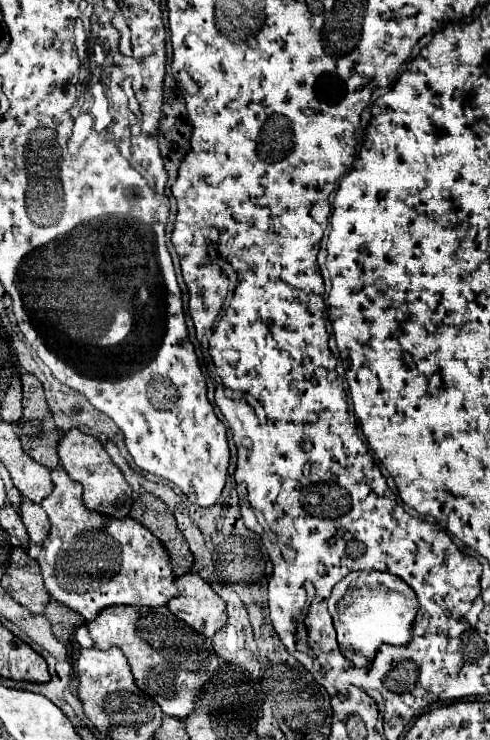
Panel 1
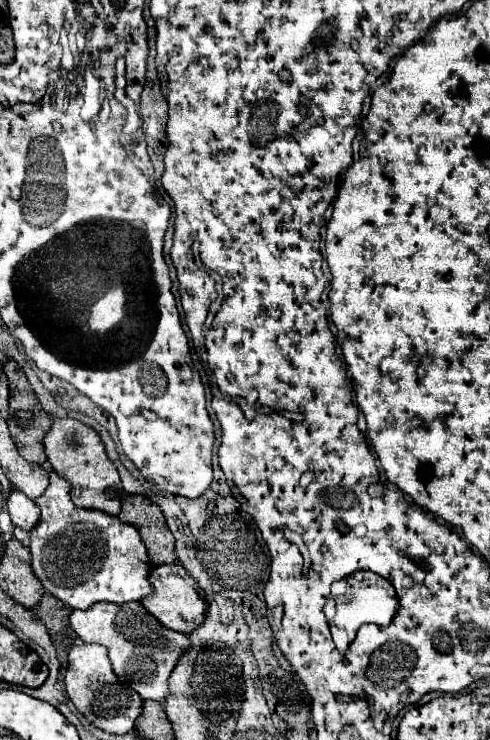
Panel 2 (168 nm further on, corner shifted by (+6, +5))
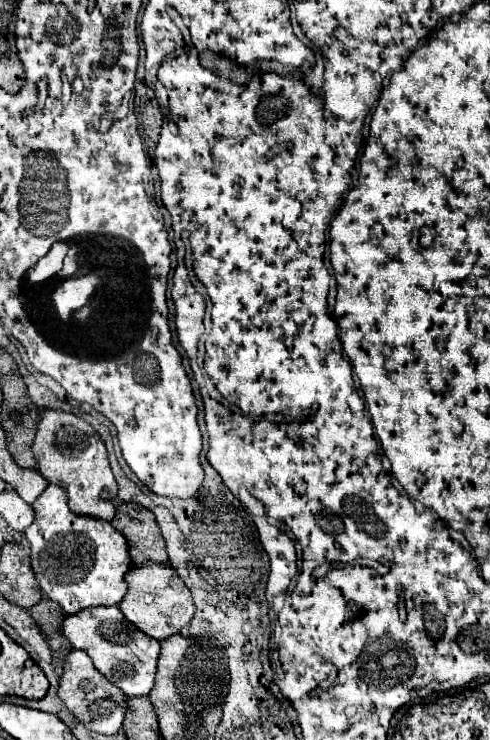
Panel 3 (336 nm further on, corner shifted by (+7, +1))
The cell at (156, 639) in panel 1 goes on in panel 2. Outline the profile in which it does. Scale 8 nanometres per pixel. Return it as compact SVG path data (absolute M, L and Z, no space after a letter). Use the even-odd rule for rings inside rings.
M99 602L89 610L73 610L69 616L69 624L83 642L103 644L109 652L109 660L117 678L123 684L131 686L145 700L165 700L165 694L169 692L167 678L173 672L179 654L183 654L191 646L187 636L159 626L159 622L149 612L141 610L139 602Z

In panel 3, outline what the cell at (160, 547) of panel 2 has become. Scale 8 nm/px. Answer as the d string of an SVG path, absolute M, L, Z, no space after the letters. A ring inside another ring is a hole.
M120 502L116 516L110 522L118 532L128 538L128 548L134 564L144 562L168 562L166 544L160 534L154 514L138 504Z

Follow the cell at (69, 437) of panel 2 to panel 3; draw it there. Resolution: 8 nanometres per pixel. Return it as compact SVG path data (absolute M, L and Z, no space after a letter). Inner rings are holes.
M46 410L42 420L38 422L32 452L38 460L40 474L48 482L62 486L66 490L68 506L72 512L100 518L100 520L114 518L118 484L108 466L106 446L102 438L96 434L96 430L86 420L74 414L68 414L68 412Z

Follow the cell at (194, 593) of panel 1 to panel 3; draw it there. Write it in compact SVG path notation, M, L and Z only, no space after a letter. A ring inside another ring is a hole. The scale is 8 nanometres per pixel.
M146 562L142 566L134 566L126 574L126 582L130 584L130 590L124 596L122 604L118 606L122 608L122 614L126 616L126 620L138 626L144 634L156 640L162 640L180 632L182 626L188 626L192 622L196 612L192 594L170 564Z

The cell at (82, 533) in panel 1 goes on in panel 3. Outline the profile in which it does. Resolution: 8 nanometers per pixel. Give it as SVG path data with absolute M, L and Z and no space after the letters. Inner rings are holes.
M50 484L32 504L36 518L24 536L32 550L32 570L42 592L68 614L92 606L114 606L128 592L124 574L132 568L126 538L110 522L74 514L66 504L66 492Z

